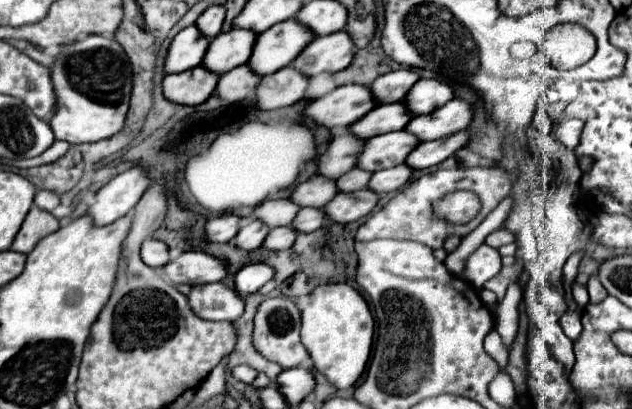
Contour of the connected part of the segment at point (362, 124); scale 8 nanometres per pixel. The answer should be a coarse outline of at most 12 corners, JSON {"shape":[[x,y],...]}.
{"shape":[[404,103],[378,105],[350,125],[360,139],[404,129],[410,113]]}

